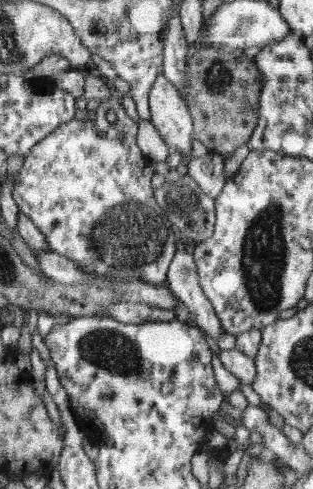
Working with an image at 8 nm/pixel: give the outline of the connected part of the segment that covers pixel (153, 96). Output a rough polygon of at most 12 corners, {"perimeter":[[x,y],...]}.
{"perimeter":[[163,74],[149,90],[151,122],[170,151],[192,152],[195,120]]}

